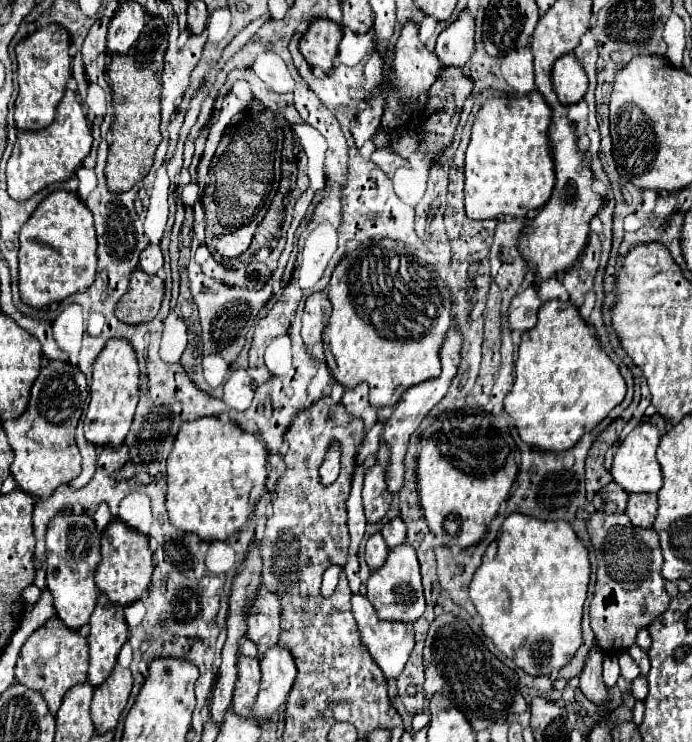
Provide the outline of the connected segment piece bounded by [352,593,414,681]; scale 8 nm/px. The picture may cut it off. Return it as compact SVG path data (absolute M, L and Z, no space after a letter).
M360 593L352 595L352 613L354 613L354 619L358 623L362 645L368 649L372 661L382 669L384 679L386 681L398 679L398 675L404 671L404 667L408 663L408 657L410 657L412 649L414 649L414 635L410 633L410 629L400 621L378 619L378 615L376 615L374 607L370 605L370 601Z

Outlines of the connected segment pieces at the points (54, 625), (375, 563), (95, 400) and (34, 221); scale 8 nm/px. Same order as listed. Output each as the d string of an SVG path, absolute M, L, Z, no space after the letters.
M52 617L46 621L46 625L42 625L40 629L36 629L24 643L22 651L20 651L20 659L16 663L16 679L34 689L34 691L42 691L48 707L52 713L58 711L64 693L86 681L88 675L88 639L82 637L78 631L68 629L58 617Z
M374 533L366 543L366 563L368 563L370 571L380 569L384 565L386 557L388 557L388 547L386 547L382 535Z
M110 339L94 363L90 405L84 419L86 439L94 445L120 445L130 429L138 403L138 361L136 351L126 339Z
M54 191L46 199L40 201L36 211L30 215L30 219L24 223L20 231L20 297L24 303L34 307L46 307L50 303L58 303L66 299L68 295L76 291L84 291L88 283L92 283L96 275L96 231L94 231L94 219L88 211L86 203L70 191Z

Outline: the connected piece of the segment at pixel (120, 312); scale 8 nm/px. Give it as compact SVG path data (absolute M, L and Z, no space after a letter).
M136 269L130 275L130 283L120 303L116 305L116 315L124 323L144 323L156 317L164 295L164 283L158 275L146 275Z

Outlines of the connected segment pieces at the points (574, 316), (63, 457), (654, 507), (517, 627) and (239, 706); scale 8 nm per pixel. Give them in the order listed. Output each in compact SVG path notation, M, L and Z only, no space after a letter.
M546 301L538 323L522 335L514 385L504 399L504 411L516 421L522 441L548 453L564 453L608 417L624 395L626 383L618 365L600 349L578 309L570 301Z
M64 361L44 363L32 385L26 411L18 419L4 421L4 431L14 451L10 471L20 489L34 497L48 499L58 485L70 483L80 473L80 451L76 447L74 433L84 401L86 377L78 367Z
M630 493L628 495L628 507L626 515L630 517L632 525L636 527L650 527L654 523L658 511L658 499L656 495L646 495L646 493Z
M512 513L500 527L494 561L482 561L470 583L470 599L482 617L482 631L528 675L550 675L564 667L582 645L582 605L590 581L588 551L564 521L538 521Z
M238 655L238 681L234 689L234 703L232 709L236 715L246 717L260 687L260 667L258 659Z

